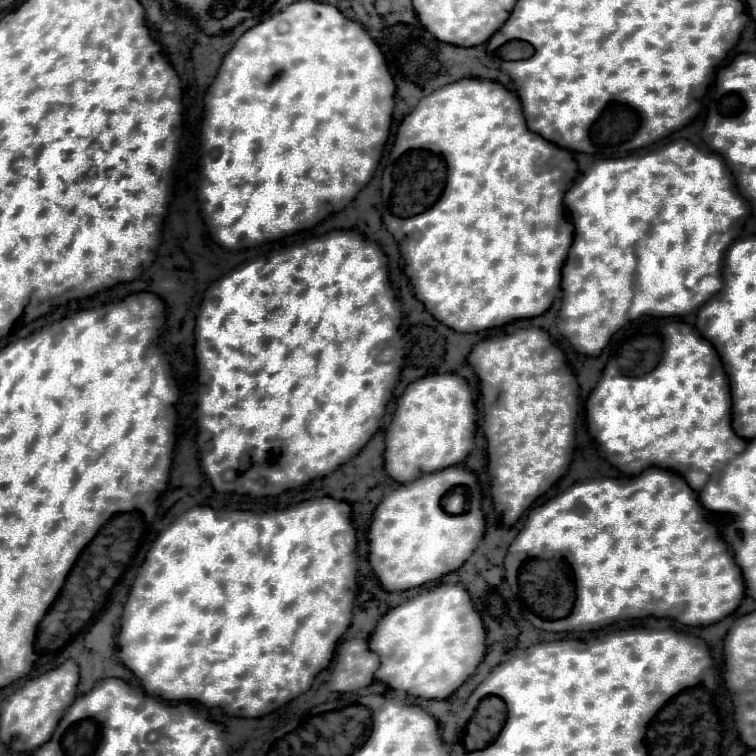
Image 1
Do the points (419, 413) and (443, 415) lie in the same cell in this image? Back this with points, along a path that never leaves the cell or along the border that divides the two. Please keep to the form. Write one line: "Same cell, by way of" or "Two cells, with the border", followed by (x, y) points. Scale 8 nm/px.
Same cell, by way of (431, 415)

